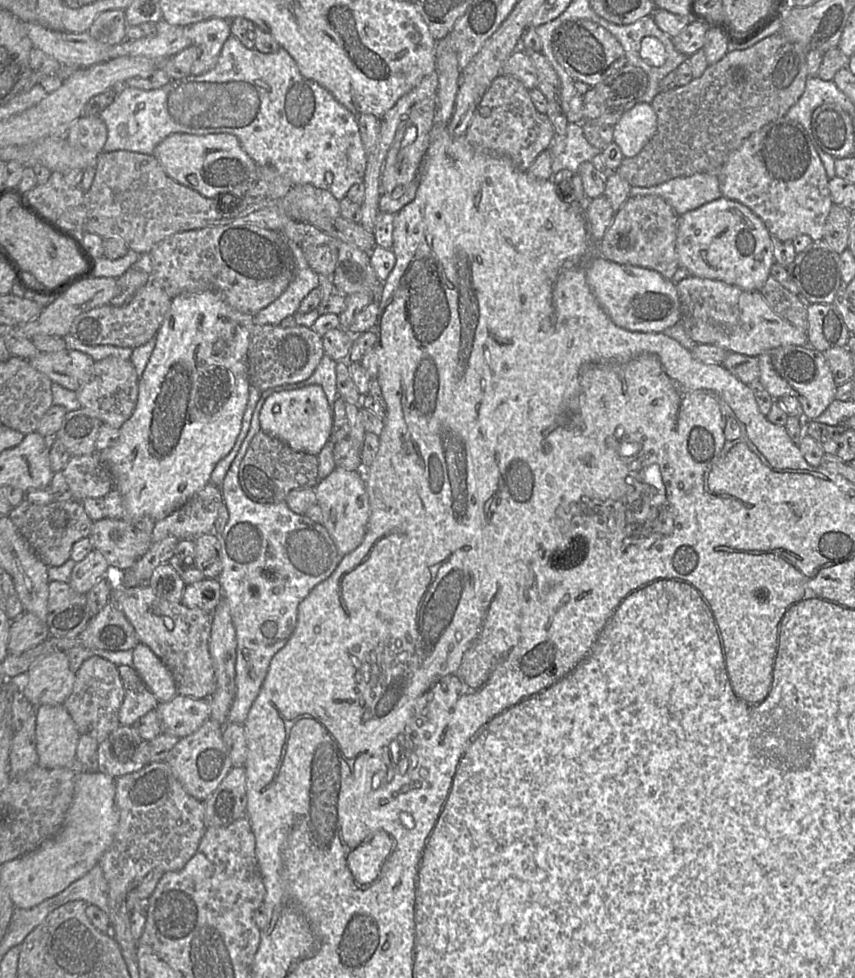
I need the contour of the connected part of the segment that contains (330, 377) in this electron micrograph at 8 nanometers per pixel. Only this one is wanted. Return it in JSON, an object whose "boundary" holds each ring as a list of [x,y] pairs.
{"boundary":[[[325,354],[322,357],[317,368],[315,369],[314,373],[308,379],[298,383],[294,383],[294,385],[287,384],[287,386],[285,387],[279,387],[274,390],[277,390],[277,392],[281,392],[299,389],[313,384],[320,385],[326,394],[332,413],[334,403],[339,397],[336,385],[336,365],[337,362]]]}

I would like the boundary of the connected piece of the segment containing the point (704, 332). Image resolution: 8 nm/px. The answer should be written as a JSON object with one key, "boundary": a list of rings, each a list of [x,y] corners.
{"boundary":[[[693,275],[675,285],[681,305],[679,323],[696,343],[752,357],[781,346],[808,346],[806,331],[774,313],[759,291],[744,291],[723,281]]]}

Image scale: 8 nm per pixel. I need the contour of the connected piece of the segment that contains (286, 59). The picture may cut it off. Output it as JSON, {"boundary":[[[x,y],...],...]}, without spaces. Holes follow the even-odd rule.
{"boundary":[[[230,35],[223,44],[216,65],[204,74],[189,75],[184,78],[171,80],[166,85],[153,90],[143,90],[126,85],[112,87],[110,89],[116,90],[117,97],[98,116],[107,126],[107,140],[103,148],[103,152],[105,153],[125,150],[152,155],[156,146],[167,136],[174,133],[192,135],[231,134],[238,138],[244,151],[255,161],[257,165],[267,165],[273,167],[281,175],[285,176],[295,184],[310,184],[316,188],[326,190],[330,192],[338,201],[346,196],[352,185],[364,181],[368,155],[361,141],[356,115],[340,104],[328,90],[320,86],[315,81],[305,78],[300,73],[295,60],[282,47],[279,47],[278,51],[274,53],[262,53],[255,48],[248,49],[244,47],[244,45],[236,37]],[[122,124],[127,127],[126,135],[122,135],[118,132],[118,127]]]}

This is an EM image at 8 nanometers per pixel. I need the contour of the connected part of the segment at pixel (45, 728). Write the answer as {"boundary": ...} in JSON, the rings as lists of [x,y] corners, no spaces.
{"boundary":[[[63,704],[37,707],[35,733],[38,765],[47,769],[73,765],[80,734]]]}

